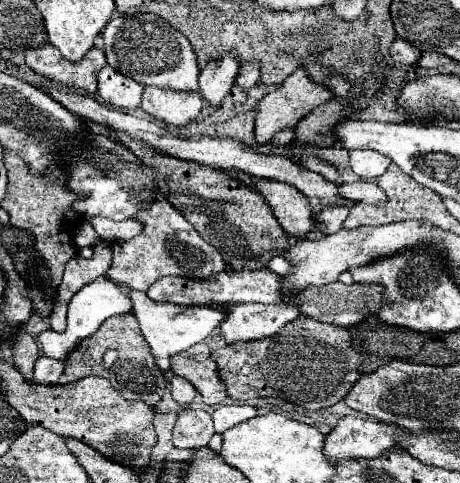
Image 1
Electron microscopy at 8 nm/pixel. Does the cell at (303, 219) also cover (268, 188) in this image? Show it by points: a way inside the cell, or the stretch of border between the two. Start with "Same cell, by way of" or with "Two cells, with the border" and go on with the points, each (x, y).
Same cell, by way of (290, 198)

